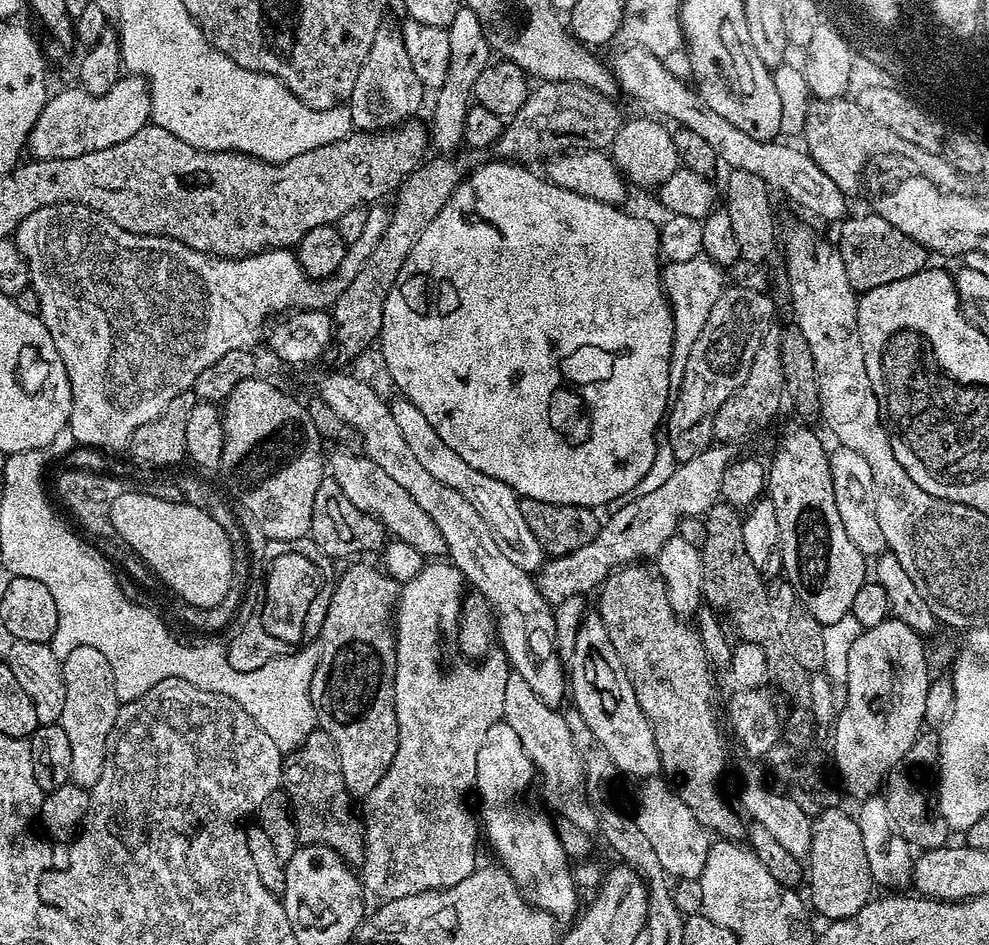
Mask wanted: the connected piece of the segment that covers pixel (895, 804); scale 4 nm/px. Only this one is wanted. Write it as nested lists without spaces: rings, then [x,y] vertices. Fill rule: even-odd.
[[[924,730],[917,736],[914,746],[910,746],[910,750],[906,750],[906,754],[900,759],[900,764],[894,766],[894,770],[890,770],[890,774],[885,778],[882,785],[882,797],[886,802],[886,810],[889,812],[890,822],[895,829],[895,835],[904,839],[908,845],[916,850],[927,850],[929,848],[943,848],[949,843],[948,840],[948,824],[944,820],[932,820],[932,804],[934,808],[934,800],[927,796],[926,793],[933,791],[934,784],[928,781],[928,771],[933,771],[934,766],[940,763],[940,738],[935,731]]]

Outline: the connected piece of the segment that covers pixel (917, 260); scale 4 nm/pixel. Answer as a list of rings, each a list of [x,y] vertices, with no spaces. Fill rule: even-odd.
[[[852,214],[839,225],[839,228],[838,251],[846,266],[846,278],[850,278],[850,286],[857,294],[869,292],[878,286],[886,286],[890,282],[898,282],[898,278],[910,278],[910,274],[918,274],[929,267],[928,249],[914,242],[910,234],[902,234],[898,226],[890,226],[886,218],[875,214]]]

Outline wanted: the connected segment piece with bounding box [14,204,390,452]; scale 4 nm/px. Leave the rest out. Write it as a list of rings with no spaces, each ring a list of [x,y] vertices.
[[[81,204],[42,206],[42,210],[34,210],[34,214],[26,214],[26,218],[22,218],[22,222],[16,228],[14,239],[17,250],[22,253],[24,260],[28,263],[30,287],[36,292],[40,302],[38,315],[44,321],[46,330],[50,330],[50,334],[58,346],[58,352],[64,359],[64,365],[68,370],[68,377],[72,386],[72,409],[67,427],[74,434],[77,445],[83,446],[85,444],[88,448],[105,448],[108,452],[120,452],[123,448],[125,451],[131,445],[134,432],[140,426],[146,426],[146,422],[158,418],[158,414],[162,414],[162,410],[166,410],[166,406],[170,406],[170,402],[174,402],[174,398],[178,398],[180,392],[191,392],[195,389],[198,374],[202,374],[202,370],[206,370],[206,366],[214,366],[214,362],[218,362],[218,358],[222,358],[222,354],[230,354],[230,350],[255,349],[256,343],[259,340],[261,343],[262,337],[265,335],[266,325],[273,318],[305,308],[331,309],[336,299],[342,294],[342,290],[346,290],[346,286],[350,286],[350,282],[353,282],[358,272],[366,266],[367,259],[374,253],[374,248],[383,237],[383,232],[389,222],[390,212],[388,208],[380,207],[384,206],[372,206],[367,209],[369,217],[366,226],[363,227],[362,236],[357,241],[347,245],[345,260],[335,275],[324,279],[313,279],[308,276],[299,262],[297,253],[284,246],[269,248],[266,252],[255,252],[252,256],[229,258],[196,250],[169,236],[134,234],[130,230],[124,230],[122,226],[118,226],[118,222],[106,218],[106,214],[98,214],[98,210],[90,210]]]

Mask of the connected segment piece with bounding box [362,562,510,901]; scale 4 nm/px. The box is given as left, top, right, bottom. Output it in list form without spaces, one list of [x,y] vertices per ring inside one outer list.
[[[428,562],[416,577],[402,584],[400,596],[394,605],[394,706],[398,718],[398,750],[382,782],[378,782],[378,786],[374,786],[374,790],[370,790],[370,794],[362,800],[362,883],[371,895],[373,892],[380,896],[381,901],[406,898],[406,894],[422,894],[426,890],[449,888],[462,882],[462,878],[475,872],[478,867],[478,824],[474,816],[472,821],[464,799],[476,787],[478,750],[482,750],[482,738],[486,738],[486,730],[490,730],[490,726],[504,719],[503,707],[510,665],[503,651],[492,650],[477,663],[480,664],[477,668],[472,664],[460,664],[449,672],[440,669],[440,635],[457,627],[465,595],[464,575],[451,562]]]

